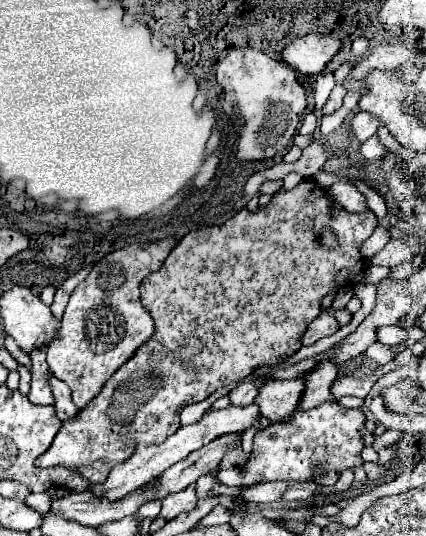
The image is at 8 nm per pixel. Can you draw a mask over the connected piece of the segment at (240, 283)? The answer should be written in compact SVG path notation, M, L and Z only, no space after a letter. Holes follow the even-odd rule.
M308 177L290 191L280 189L266 207L254 213L242 209L222 225L200 227L184 235L162 267L140 283L142 307L152 315L156 333L108 379L102 391L74 419L62 423L52 447L36 459L36 467L64 467L80 473L90 485L104 483L108 473L126 461L138 443L156 445L176 433L180 427L178 415L186 405L204 401L216 389L244 379L256 367L276 365L292 357L302 347L302 333L320 315L322 297L334 289L336 273L346 267L352 271L352 279L364 271L358 249L378 225L372 211L356 215L348 211L336 213L328 207L330 197ZM322 227L332 227L338 235L340 245L336 249L314 247Z

